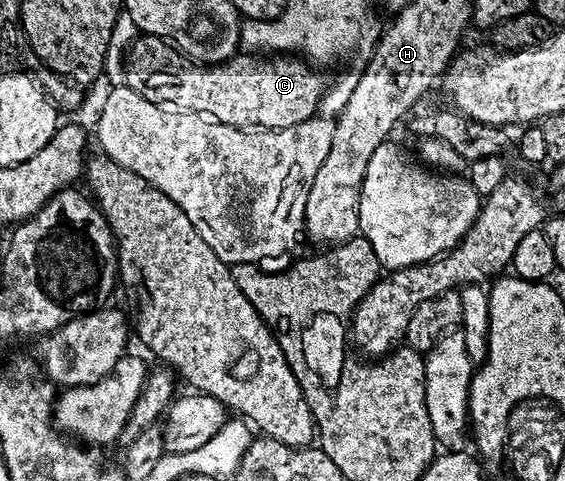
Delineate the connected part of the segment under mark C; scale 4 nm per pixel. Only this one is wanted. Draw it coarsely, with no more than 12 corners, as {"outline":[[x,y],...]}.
{"outline":[[136,37],[125,84],[158,106],[230,126],[316,117],[318,69],[236,53],[200,64]]}

